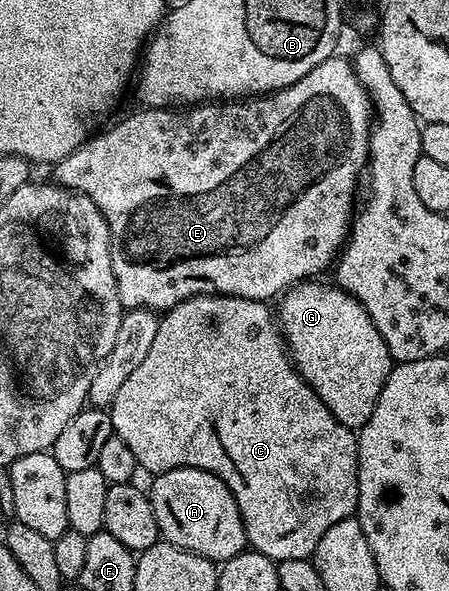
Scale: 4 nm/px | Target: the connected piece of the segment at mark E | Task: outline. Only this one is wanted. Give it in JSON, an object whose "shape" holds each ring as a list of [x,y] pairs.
{"shape":[[[331,57],[320,61],[312,73],[304,73],[300,81],[265,97],[250,97],[245,101],[207,101],[189,109],[148,107],[138,109],[135,115],[119,121],[115,127],[107,126],[84,140],[68,157],[53,168],[53,178],[61,186],[87,195],[100,209],[110,234],[112,273],[116,277],[116,289],[120,293],[123,308],[144,307],[147,311],[165,313],[176,305],[191,299],[193,295],[235,295],[245,299],[261,299],[281,296],[294,286],[318,277],[321,271],[329,272],[346,245],[350,225],[356,214],[354,194],[360,191],[360,172],[370,157],[370,133],[372,130],[372,100],[370,93],[356,77],[353,62],[349,58]]]}

